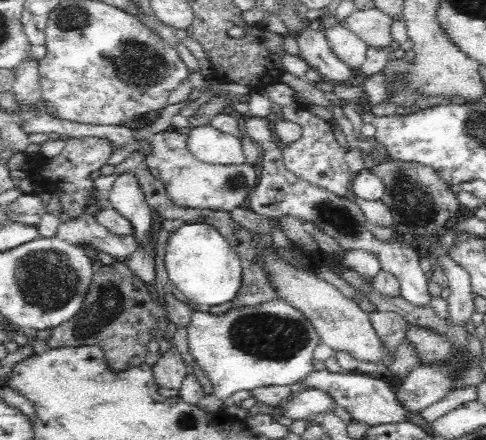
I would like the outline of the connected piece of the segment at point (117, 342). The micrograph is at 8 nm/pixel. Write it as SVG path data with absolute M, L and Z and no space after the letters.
M117 260L110 265L98 265L92 271L88 292L76 316L51 329L47 349L76 346L98 346L103 352L109 372L118 374L144 363L148 344L158 341L168 330L166 307L160 302L155 283L142 281L127 265Z

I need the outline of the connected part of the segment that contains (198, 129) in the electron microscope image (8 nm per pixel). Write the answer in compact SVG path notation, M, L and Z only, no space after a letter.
M202 121L196 122L189 134L188 143L189 150L200 162L220 166L249 164L239 136L222 133Z

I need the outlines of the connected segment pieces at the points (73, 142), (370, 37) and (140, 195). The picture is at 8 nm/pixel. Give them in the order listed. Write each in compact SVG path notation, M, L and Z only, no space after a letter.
M82 137L68 139L62 152L56 156L26 154L25 165L28 166L28 176L36 192L46 190L58 202L58 208L45 216L45 223L49 228L58 224L71 224L83 217L96 219L105 210L102 206L102 192L96 188L96 182L90 174L106 166L112 153L110 142L95 137Z
M376 7L368 10L354 9L350 16L341 22L341 26L361 38L366 46L389 48L392 44L392 20Z
M134 170L114 176L108 200L110 207L128 218L134 227L136 240L141 241L152 224L151 208L144 197L144 190Z

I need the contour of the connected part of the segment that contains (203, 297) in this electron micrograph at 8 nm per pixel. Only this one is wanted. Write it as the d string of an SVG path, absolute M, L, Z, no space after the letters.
M186 223L176 229L166 244L164 262L170 284L174 284L189 301L204 309L231 302L242 286L240 255L232 248L231 242L210 225Z

